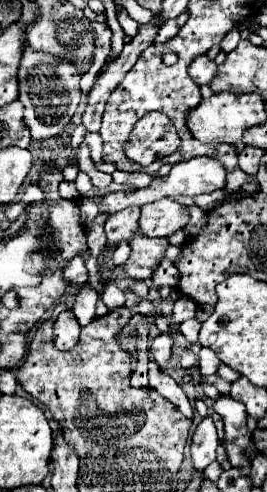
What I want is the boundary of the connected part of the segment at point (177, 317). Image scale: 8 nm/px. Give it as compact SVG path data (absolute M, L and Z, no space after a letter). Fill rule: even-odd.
M180 297L180 299L174 303L172 321L180 323L180 321L186 321L186 319L192 319L194 315L196 315L196 303L190 303L190 299Z

